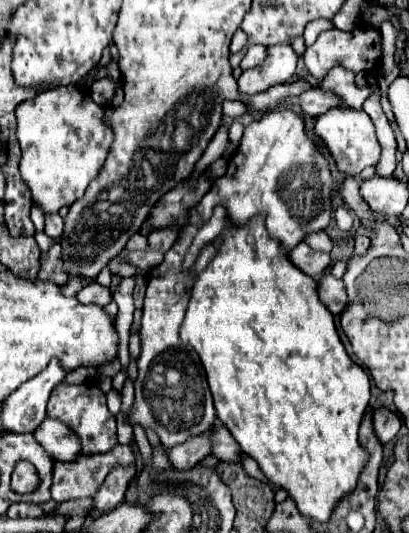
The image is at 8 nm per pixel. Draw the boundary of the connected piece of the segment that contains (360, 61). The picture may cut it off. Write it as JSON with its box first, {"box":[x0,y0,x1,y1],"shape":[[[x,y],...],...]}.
{"box":[304,26,382,82],"shape":[[[362,26],[362,28],[354,28],[350,34],[338,30],[338,28],[332,28],[332,30],[326,30],[318,36],[318,40],[306,48],[304,52],[304,64],[306,68],[310,70],[310,74],[320,82],[322,76],[334,66],[334,64],[342,64],[344,68],[352,70],[352,72],[370,72],[376,68],[378,64],[378,58],[382,56],[382,48],[380,48],[380,32],[374,30],[372,26]]]}

